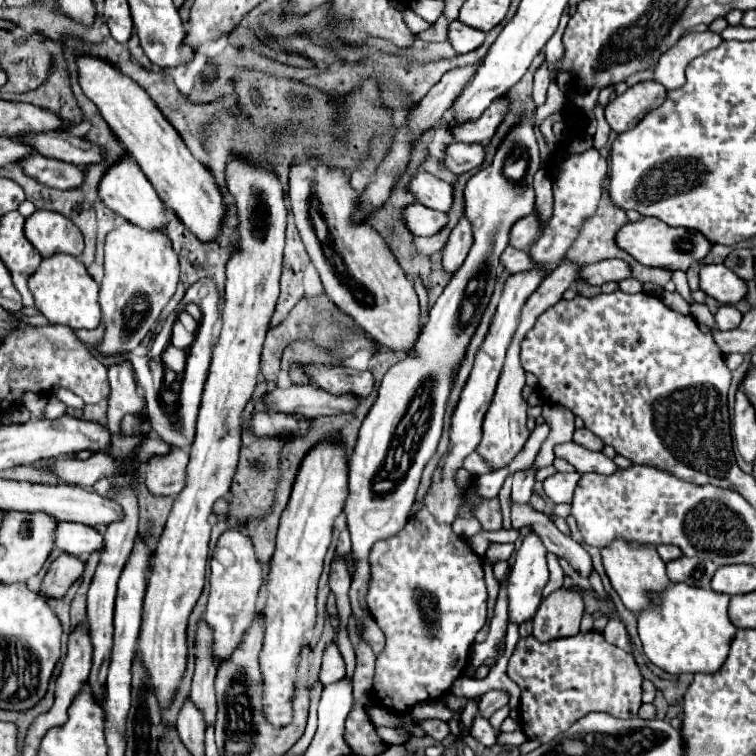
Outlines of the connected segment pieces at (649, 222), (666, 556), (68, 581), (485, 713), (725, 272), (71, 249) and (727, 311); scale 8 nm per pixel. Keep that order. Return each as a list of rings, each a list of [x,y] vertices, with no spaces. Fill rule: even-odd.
[[[642,217],[636,223],[628,223],[618,231],[618,247],[628,251],[636,261],[640,261],[642,265],[654,265],[654,267],[662,267],[662,269],[682,269],[686,271],[690,265],[704,261],[704,257],[708,255],[712,243],[698,231],[692,229],[682,229],[682,227],[670,227],[664,221],[656,219],[656,217]]]
[[[660,545],[660,547],[658,547],[658,553],[660,553],[660,557],[662,557],[666,563],[682,557],[682,551],[680,551],[678,547],[674,547],[674,545]]]
[[[62,553],[58,559],[54,559],[50,569],[46,571],[40,585],[40,595],[46,599],[62,597],[70,589],[70,585],[82,575],[82,569],[84,569],[84,563],[80,559],[76,559],[74,555]]]
[[[488,691],[480,697],[478,703],[478,711],[484,719],[490,719],[494,711],[498,711],[500,707],[504,707],[508,703],[508,695],[504,691]]]
[[[702,265],[700,289],[720,303],[738,303],[746,295],[744,281],[724,265]]]
[[[56,211],[32,213],[24,223],[24,235],[42,257],[50,257],[54,253],[80,255],[84,249],[80,229]]]
[[[722,305],[716,313],[716,323],[718,323],[720,331],[730,331],[730,329],[738,327],[740,319],[742,319],[742,313],[734,305]]]

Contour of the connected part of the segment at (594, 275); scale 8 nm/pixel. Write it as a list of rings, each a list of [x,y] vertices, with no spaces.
[[[604,259],[592,265],[582,267],[580,277],[584,277],[592,285],[602,285],[606,281],[622,281],[632,277],[630,265],[622,259]]]

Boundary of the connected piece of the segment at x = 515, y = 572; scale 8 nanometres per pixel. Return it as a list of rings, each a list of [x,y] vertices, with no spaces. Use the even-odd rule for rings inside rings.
[[[530,531],[524,539],[518,551],[514,551],[514,569],[510,573],[510,583],[508,583],[508,599],[510,599],[510,621],[522,623],[526,619],[532,619],[540,601],[542,601],[542,589],[548,583],[548,565],[546,565],[546,547],[542,539]]]

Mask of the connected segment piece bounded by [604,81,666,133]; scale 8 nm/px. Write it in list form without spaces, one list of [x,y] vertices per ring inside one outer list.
[[[642,81],[630,87],[624,95],[612,99],[606,107],[606,121],[616,133],[624,133],[634,127],[640,117],[662,105],[666,99],[666,89],[656,81]]]

